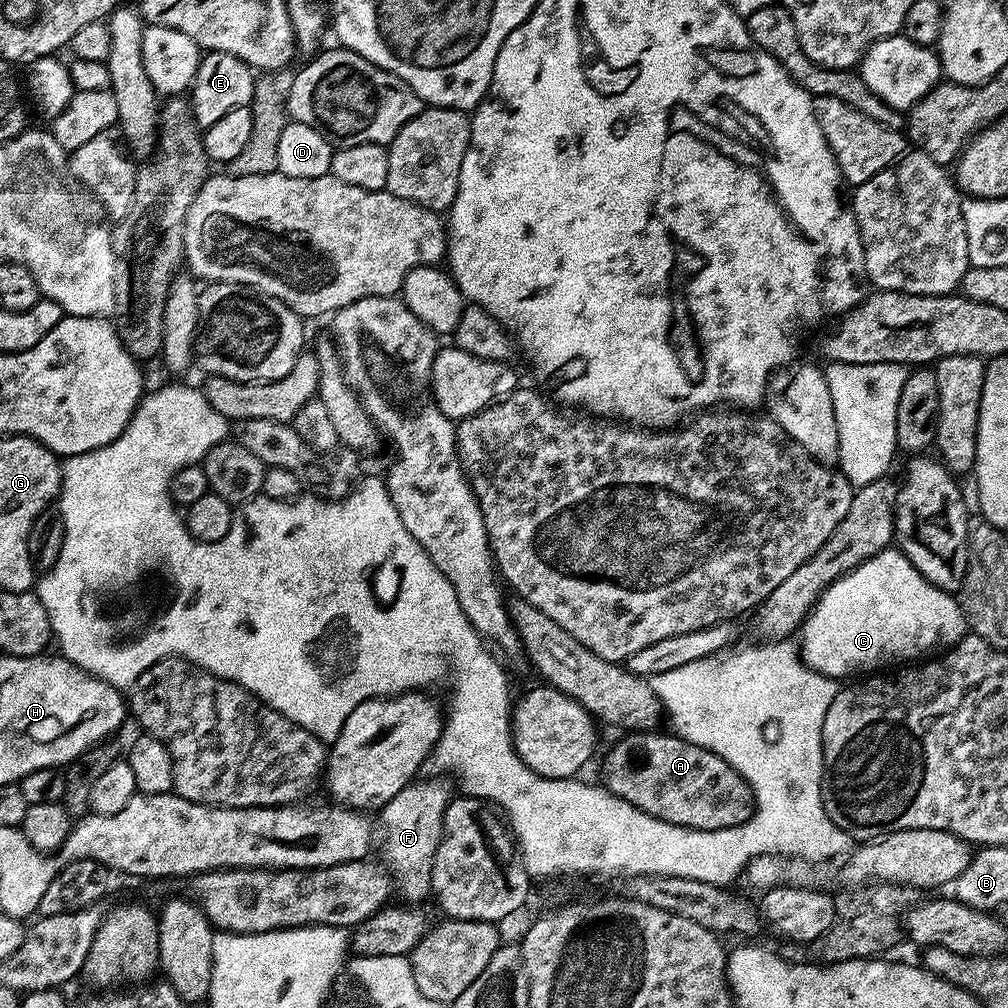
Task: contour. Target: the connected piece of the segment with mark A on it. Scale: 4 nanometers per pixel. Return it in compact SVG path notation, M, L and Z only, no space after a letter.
M629 731L627 734L621 735L624 737L605 754L604 765L600 768L601 778L599 777L599 779L602 781L604 789L610 794L630 802L630 806L634 806L654 818L677 824L683 828L722 830L730 826L745 824L752 816L754 807L752 787L746 781L737 779L735 781L736 796L732 796L731 786L724 784L726 765L722 758L718 758L718 754L714 754L702 746L694 746L694 742L686 742L671 731L660 731Z

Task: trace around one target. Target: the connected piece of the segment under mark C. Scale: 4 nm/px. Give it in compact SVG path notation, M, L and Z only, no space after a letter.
M889 546L869 560L864 560L845 576L838 577L816 599L815 606L808 611L807 618L798 629L798 647L808 667L840 682L843 681L843 676L856 678L861 674L876 674L893 666L923 661L941 650L951 648L968 631L968 623L960 609L959 599L953 593L944 592L926 578L922 578L922 574L918 574L910 558L906 558L899 547Z

